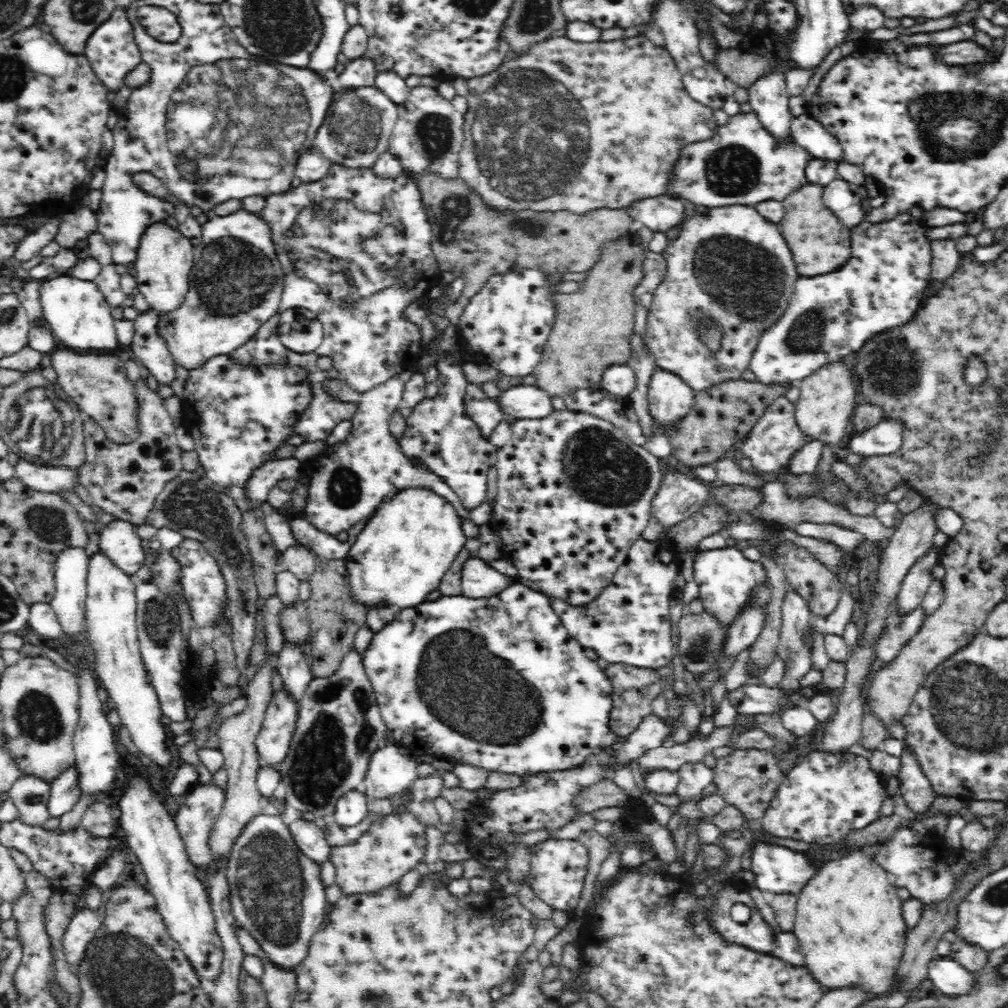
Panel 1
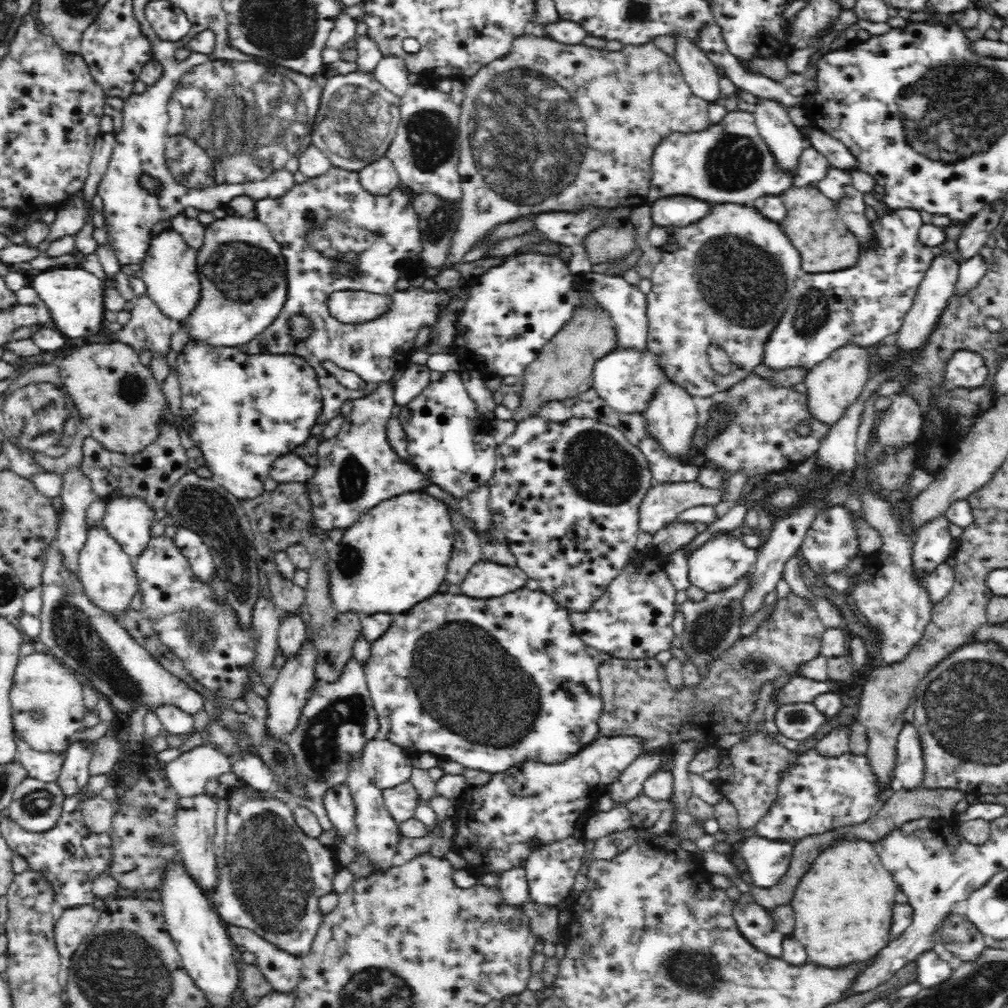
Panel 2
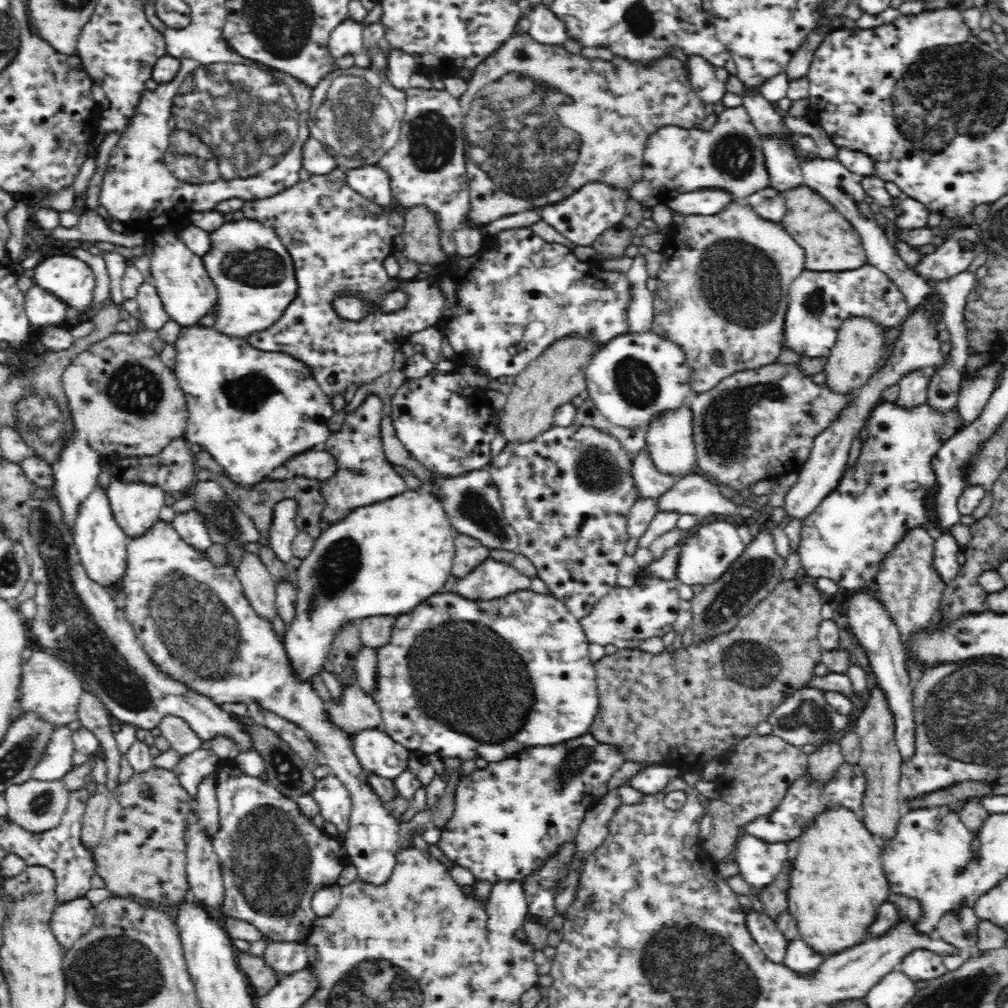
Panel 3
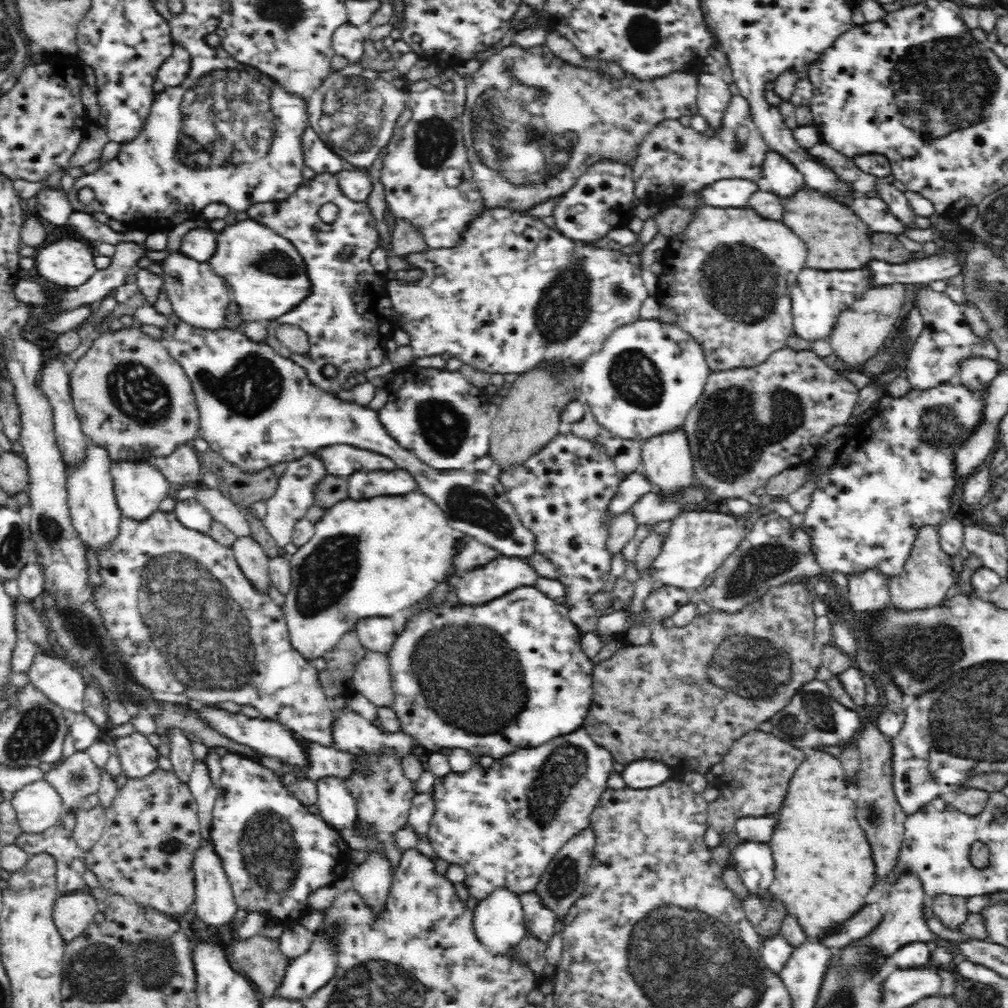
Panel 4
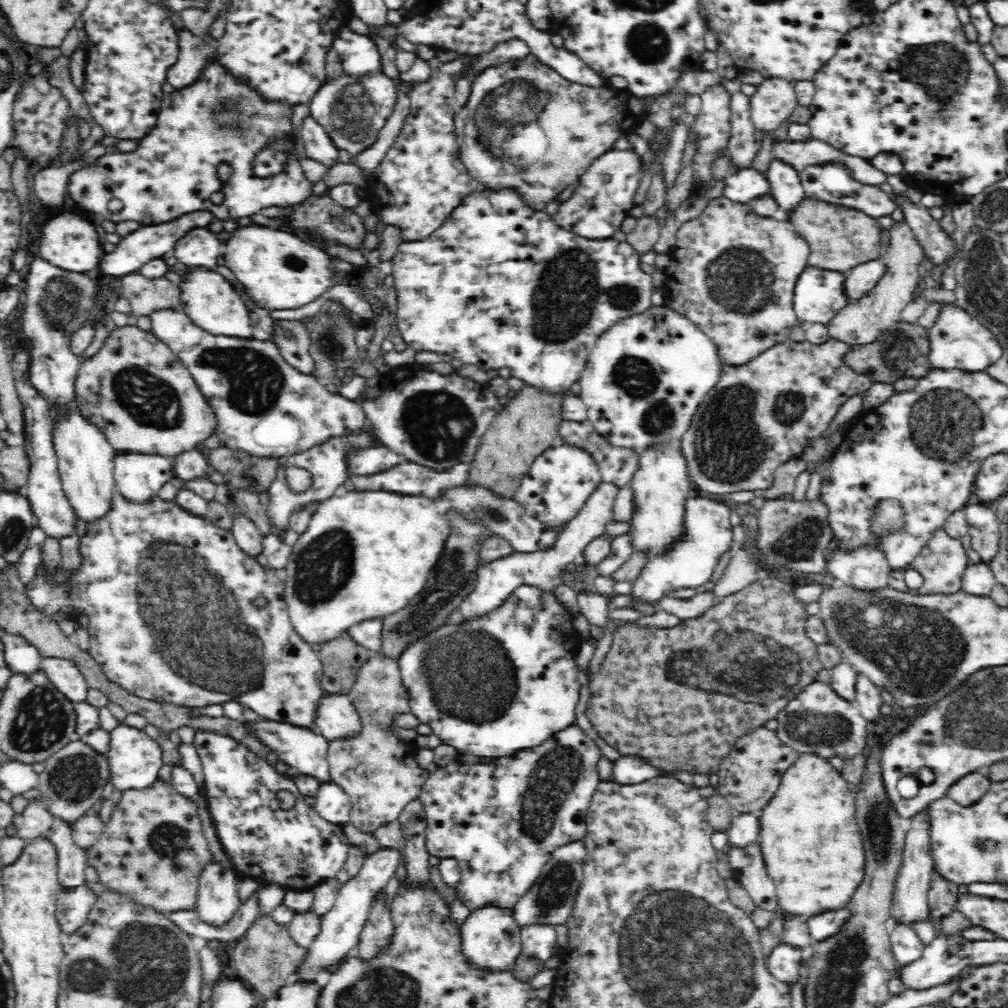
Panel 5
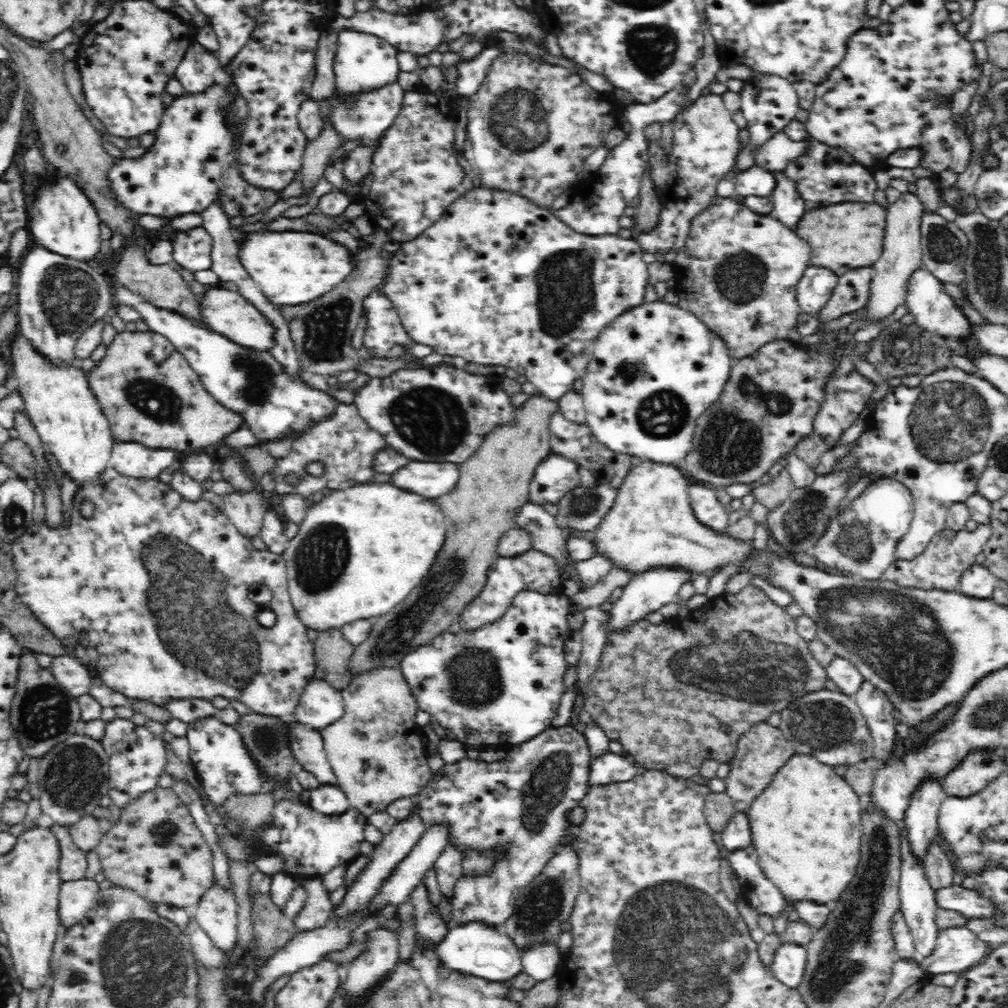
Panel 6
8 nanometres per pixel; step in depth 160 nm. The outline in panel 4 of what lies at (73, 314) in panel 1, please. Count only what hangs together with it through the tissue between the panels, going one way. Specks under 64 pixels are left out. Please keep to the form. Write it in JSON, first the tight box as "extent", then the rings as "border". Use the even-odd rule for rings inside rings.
{"extent":[33,236,97,288],"border":[[[62,236],[58,240],[54,240],[52,244],[48,244],[46,248],[38,249],[37,255],[34,256],[36,270],[33,276],[42,281],[56,282],[59,286],[70,286],[71,288],[82,286],[97,270],[94,266],[95,252],[96,250],[92,250],[92,246],[88,242],[84,242],[80,238]]]}

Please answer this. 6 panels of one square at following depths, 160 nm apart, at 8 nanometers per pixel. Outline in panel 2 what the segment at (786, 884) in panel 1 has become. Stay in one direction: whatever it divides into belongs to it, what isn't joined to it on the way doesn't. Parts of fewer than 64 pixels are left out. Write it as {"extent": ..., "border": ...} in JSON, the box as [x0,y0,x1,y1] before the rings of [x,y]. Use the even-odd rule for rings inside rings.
{"extent":[740,835,792,888],"border":[[[758,835],[744,838],[740,844],[740,856],[748,865],[752,884],[761,888],[773,887],[786,874],[792,853],[791,843]]]}

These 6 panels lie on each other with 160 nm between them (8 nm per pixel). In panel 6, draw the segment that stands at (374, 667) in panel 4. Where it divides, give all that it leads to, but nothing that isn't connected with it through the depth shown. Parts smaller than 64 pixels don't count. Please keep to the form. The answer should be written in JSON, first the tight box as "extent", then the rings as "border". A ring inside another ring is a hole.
{"extent":[319,667,433,816],"border":[[[400,667],[378,668],[354,677],[346,688],[340,690],[343,713],[340,718],[319,731],[324,751],[352,808],[365,816],[384,812],[390,801],[417,796],[433,778],[430,770],[430,738],[426,738],[426,725],[418,723],[418,701]]]}

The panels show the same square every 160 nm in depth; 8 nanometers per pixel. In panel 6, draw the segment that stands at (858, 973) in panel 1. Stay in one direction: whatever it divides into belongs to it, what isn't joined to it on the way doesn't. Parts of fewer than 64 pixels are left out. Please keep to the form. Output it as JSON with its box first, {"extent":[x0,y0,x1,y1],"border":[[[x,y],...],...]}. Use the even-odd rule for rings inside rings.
{"extent":[744,753,863,936],"border":[[[795,753],[782,768],[774,774],[772,782],[752,800],[744,812],[750,823],[751,844],[767,878],[786,897],[786,908],[774,920],[774,931],[783,936],[792,902],[806,899],[821,905],[833,905],[841,898],[846,886],[852,882],[857,869],[861,842],[863,798],[854,794],[852,786],[834,772],[832,765],[819,762],[814,756]]]}

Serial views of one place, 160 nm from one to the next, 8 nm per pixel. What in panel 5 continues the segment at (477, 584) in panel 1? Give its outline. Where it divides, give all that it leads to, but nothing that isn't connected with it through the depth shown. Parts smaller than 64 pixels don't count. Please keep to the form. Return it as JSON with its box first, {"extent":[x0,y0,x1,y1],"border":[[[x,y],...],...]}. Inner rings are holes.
{"extent":[460,481,618,620],"border":[[[600,481],[595,484],[594,490],[588,495],[583,507],[564,526],[562,532],[558,534],[558,540],[553,550],[537,552],[514,552],[508,556],[488,562],[482,566],[478,572],[478,586],[466,602],[462,602],[460,612],[464,620],[473,620],[486,616],[486,614],[496,610],[510,598],[510,594],[518,586],[535,586],[543,592],[554,593],[558,586],[564,584],[564,571],[567,564],[580,560],[582,550],[588,546],[591,540],[604,534],[606,526],[612,522],[611,510],[612,501],[616,496],[618,486]]]}

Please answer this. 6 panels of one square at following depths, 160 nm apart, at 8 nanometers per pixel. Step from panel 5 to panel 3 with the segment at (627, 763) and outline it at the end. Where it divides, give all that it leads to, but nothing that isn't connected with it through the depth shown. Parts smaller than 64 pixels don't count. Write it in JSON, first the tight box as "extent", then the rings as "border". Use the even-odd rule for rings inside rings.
{"extent":[628,764,682,794],"border":[[[656,764],[640,768],[628,784],[641,794],[654,794],[662,792],[672,780],[681,776],[682,772],[676,767]]]}

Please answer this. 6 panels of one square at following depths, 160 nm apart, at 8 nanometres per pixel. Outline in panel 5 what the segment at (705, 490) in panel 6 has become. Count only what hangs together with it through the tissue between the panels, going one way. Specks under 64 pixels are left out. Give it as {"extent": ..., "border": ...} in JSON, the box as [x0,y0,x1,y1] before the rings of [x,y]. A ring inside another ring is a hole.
{"extent":[629,496,733,606],"border":[[[694,496],[694,498],[687,498],[685,509],[686,536],[682,545],[678,547],[675,545],[666,553],[648,558],[640,574],[632,582],[632,591],[629,595],[633,602],[639,602],[639,604],[643,602],[652,606],[660,602],[664,596],[672,596],[677,590],[704,585],[710,580],[712,571],[722,554],[730,551],[733,537],[730,508],[718,500]]]}

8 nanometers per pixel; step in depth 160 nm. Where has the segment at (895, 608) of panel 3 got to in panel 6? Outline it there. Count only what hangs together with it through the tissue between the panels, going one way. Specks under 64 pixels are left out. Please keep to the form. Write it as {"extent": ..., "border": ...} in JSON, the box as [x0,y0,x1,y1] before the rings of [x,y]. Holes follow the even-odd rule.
{"extent":[882,523,992,591],"border":[[[978,523],[978,528],[973,532],[965,529],[955,531],[946,528],[941,532],[940,538],[932,538],[927,544],[924,552],[912,560],[896,559],[883,572],[882,578],[894,581],[902,586],[911,586],[923,589],[938,588],[940,590],[958,591],[957,586],[962,571],[974,564],[975,556],[983,553],[983,545],[992,536],[992,525],[988,523]]]}

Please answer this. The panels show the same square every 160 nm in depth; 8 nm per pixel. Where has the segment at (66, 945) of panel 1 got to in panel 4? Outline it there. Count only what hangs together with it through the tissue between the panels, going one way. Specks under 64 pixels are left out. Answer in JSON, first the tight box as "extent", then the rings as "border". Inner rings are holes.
{"extent":[53,892,98,942],"border":[[[88,892],[60,894],[56,898],[53,919],[65,942],[87,930],[97,914],[98,901]]]}

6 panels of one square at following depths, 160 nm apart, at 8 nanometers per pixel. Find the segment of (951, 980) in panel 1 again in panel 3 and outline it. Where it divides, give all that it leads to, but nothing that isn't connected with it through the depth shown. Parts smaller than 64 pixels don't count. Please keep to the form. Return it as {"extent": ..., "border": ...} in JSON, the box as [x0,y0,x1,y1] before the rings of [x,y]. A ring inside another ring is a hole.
{"extent":[897,949,948,982],"border":[[[926,949],[909,952],[897,969],[916,982],[935,979],[948,972],[943,957]]]}

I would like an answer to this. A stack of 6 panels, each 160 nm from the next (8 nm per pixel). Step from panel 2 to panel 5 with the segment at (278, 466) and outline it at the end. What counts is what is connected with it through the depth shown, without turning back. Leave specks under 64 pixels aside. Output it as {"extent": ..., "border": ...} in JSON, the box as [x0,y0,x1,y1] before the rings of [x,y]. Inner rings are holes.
{"extent":[346,446,406,476],"border":[[[380,446],[354,452],[346,459],[350,465],[350,473],[362,476],[384,473],[384,470],[390,470],[390,468],[406,462],[406,458],[402,458],[400,454],[396,454],[388,448],[380,448]]]}

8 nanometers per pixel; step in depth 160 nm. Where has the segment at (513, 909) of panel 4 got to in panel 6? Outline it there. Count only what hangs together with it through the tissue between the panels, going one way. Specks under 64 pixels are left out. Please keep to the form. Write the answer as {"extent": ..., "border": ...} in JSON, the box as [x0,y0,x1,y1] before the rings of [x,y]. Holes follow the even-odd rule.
{"extent":[433,922,524,983],"border":[[[481,922],[449,927],[444,938],[433,948],[435,957],[442,967],[460,974],[484,978],[486,980],[507,983],[514,976],[524,972],[521,953],[514,946],[513,940],[503,934],[500,928],[491,928]]]}

